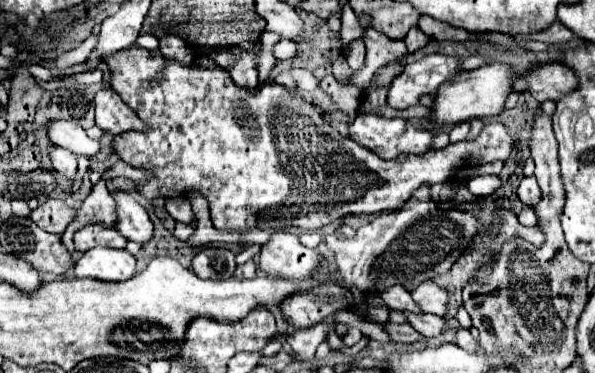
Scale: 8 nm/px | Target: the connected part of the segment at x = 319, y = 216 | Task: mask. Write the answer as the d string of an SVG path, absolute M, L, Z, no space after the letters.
M133 44L131 48L125 48L125 50L119 50L119 52L113 52L113 54L107 54L103 58L103 62L109 64L109 70L111 70L111 88L123 98L123 102L137 112L137 116L143 120L143 124L147 126L147 130L143 132L137 132L137 130L129 130L129 132L123 132L119 134L115 140L113 140L113 152L119 154L119 158L123 162L127 162L129 166L133 168L143 168L143 170L151 170L153 174L149 174L147 182L145 184L135 184L135 188L147 198L147 200L153 200L153 198L187 198L189 190L197 190L201 192L207 202L209 202L209 208L211 208L211 220L213 220L213 226L217 230L231 230L231 232L243 232L247 228L273 228L273 230L279 230L279 228L305 228L305 230L317 230L317 228L323 228L327 224L333 224L337 220L341 220L343 216L347 214L379 214L379 212L389 212L389 210L397 210L401 208L401 204L405 204L409 200L409 196L413 194L413 190L417 190L421 184L441 184L441 182L447 182L449 176L453 176L455 172L461 170L461 166L469 160L471 164L487 164L487 162L495 162L495 160L507 160L511 150L513 150L513 144L515 144L515 132L503 124L487 124L479 138L477 140L463 140L463 142L457 142L457 144L449 144L447 148L443 150L429 150L421 156L399 156L397 160L381 160L379 156L373 156L373 152L369 152L367 148L363 148L361 144L353 142L349 136L341 136L337 128L331 128L331 124L327 122L327 118L309 102L305 102L297 92L289 92L285 88L281 88L279 84L261 84L259 88L255 90L245 90L245 88L239 88L235 86L235 82L231 80L229 72L215 66L215 68L205 68L205 66L195 66L195 64L179 64L179 62L169 62L163 58L163 54L159 50L151 52L151 50L145 50L141 48L139 44Z

